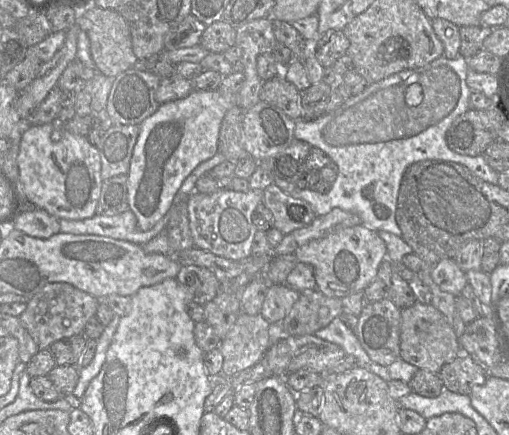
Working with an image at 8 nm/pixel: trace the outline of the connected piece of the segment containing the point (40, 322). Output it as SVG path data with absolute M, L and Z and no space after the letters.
M51 283L26 302L26 309L20 315L19 320L40 350L49 349L53 343L59 340L81 334L88 320L96 315L97 306L98 299L90 294L67 283Z

